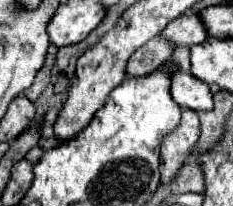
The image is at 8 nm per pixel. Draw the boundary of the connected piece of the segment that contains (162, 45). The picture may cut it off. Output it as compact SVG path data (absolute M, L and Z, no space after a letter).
M154 37L152 41L148 41L146 45L142 45L140 49L134 51L134 55L130 57L130 61L126 65L126 75L128 77L148 75L154 69L158 69L162 63L170 61L172 53L174 53L172 45L168 45L164 39Z

